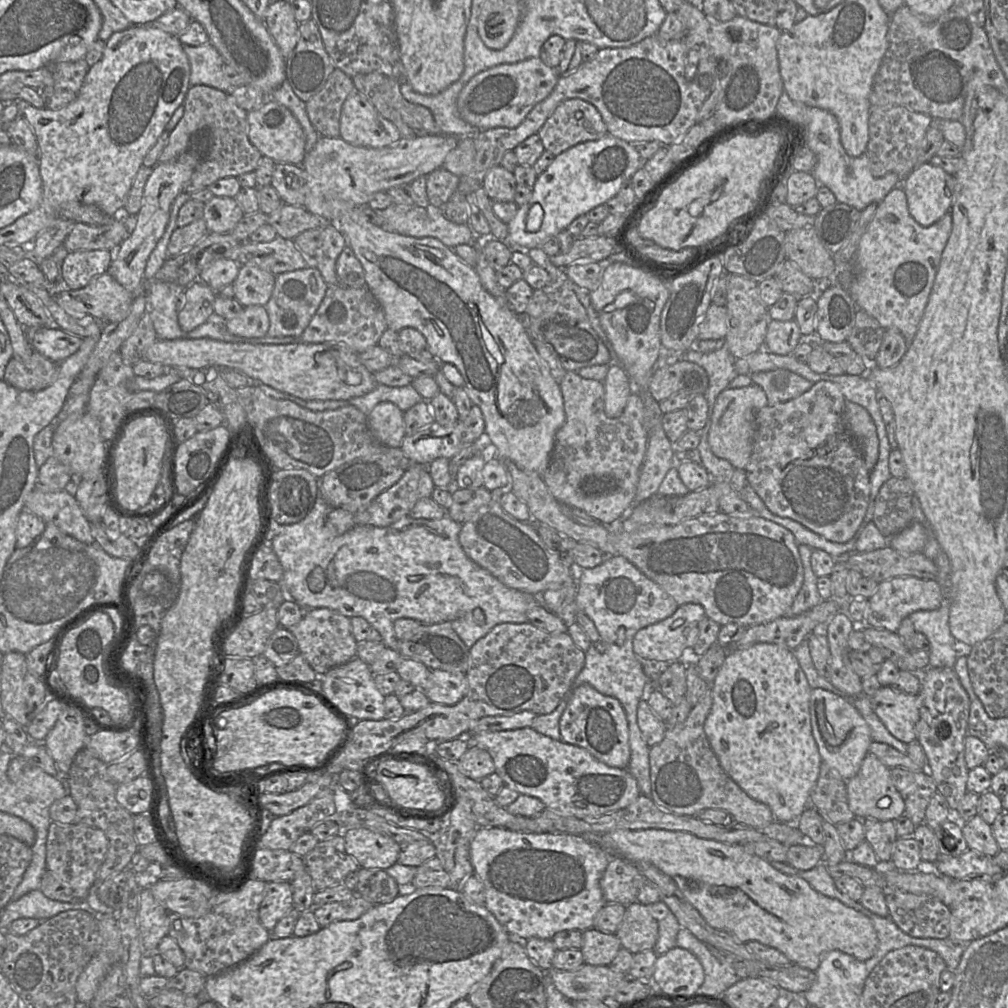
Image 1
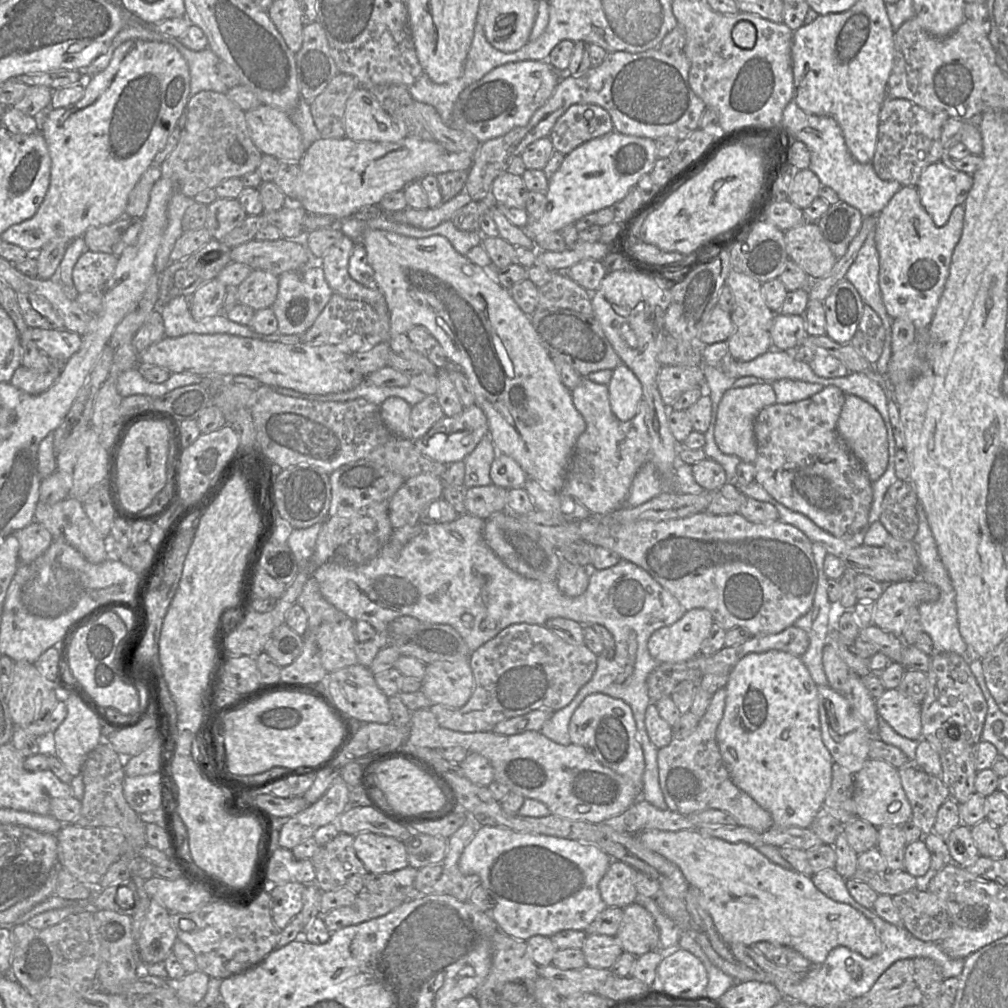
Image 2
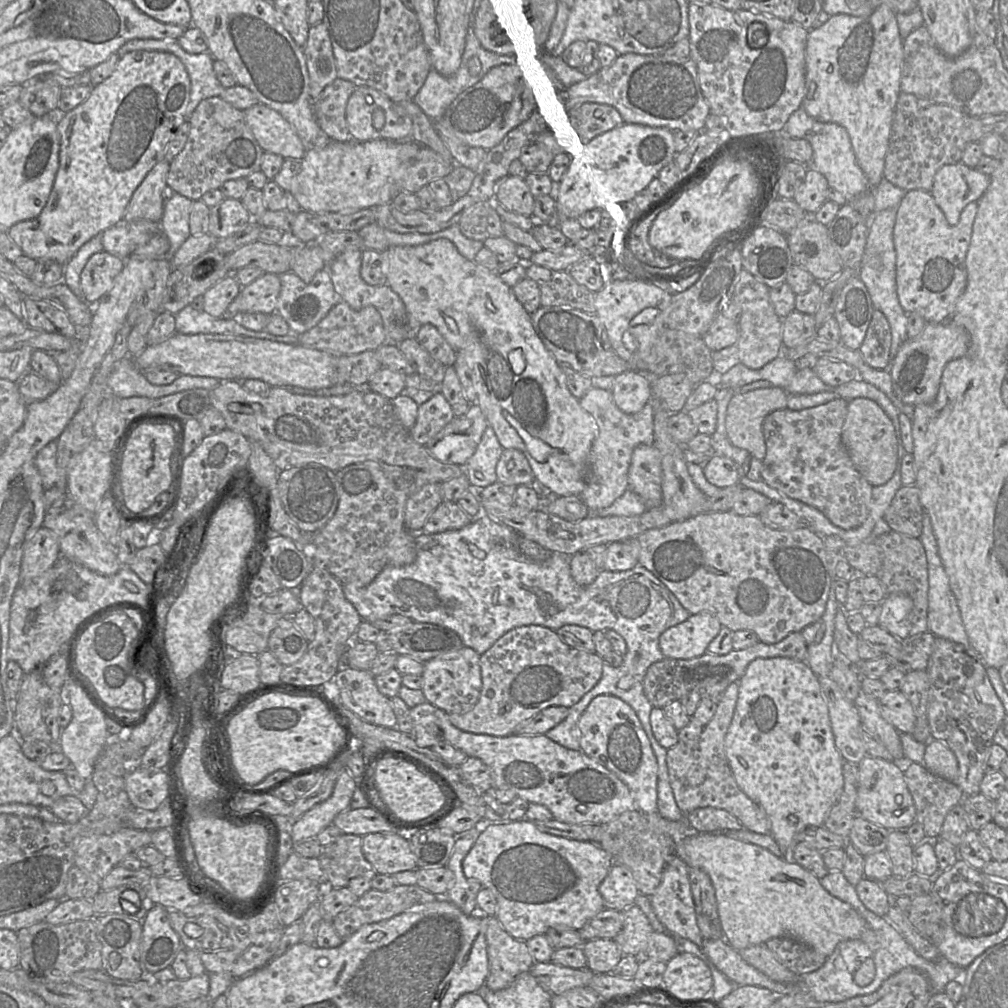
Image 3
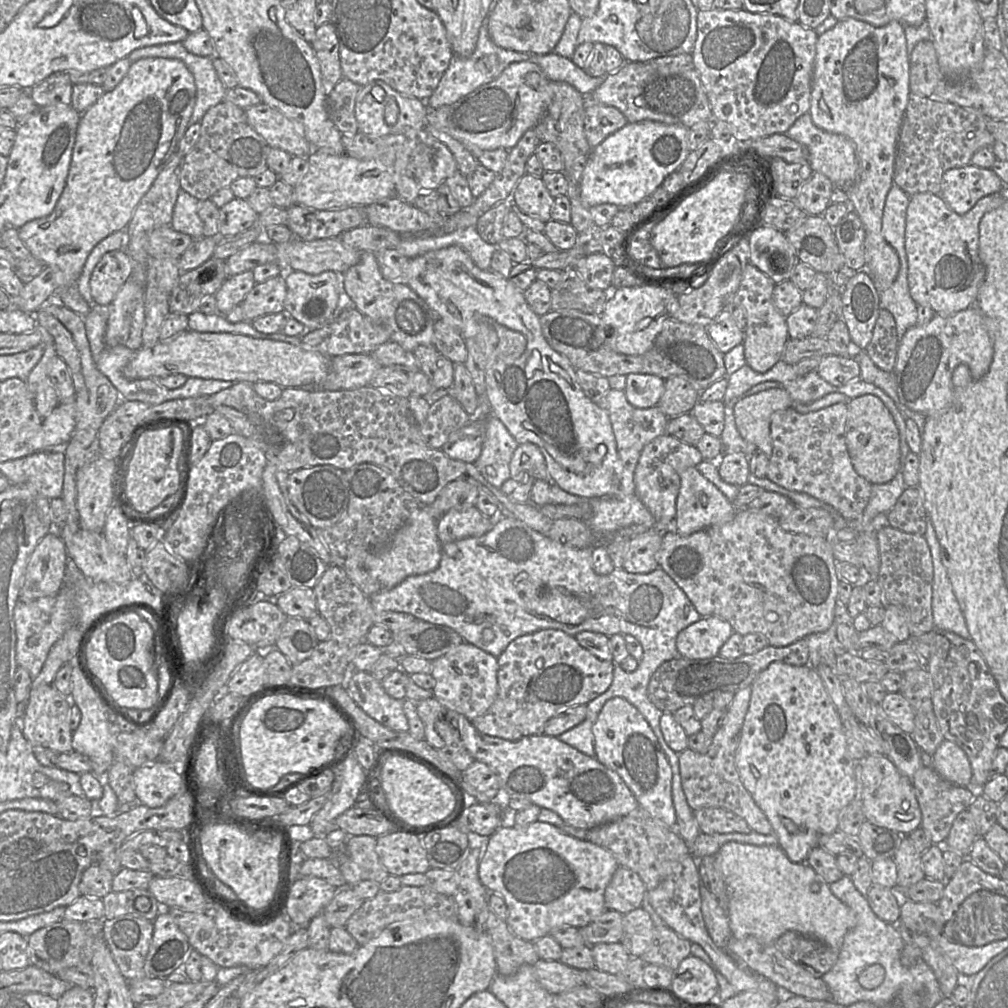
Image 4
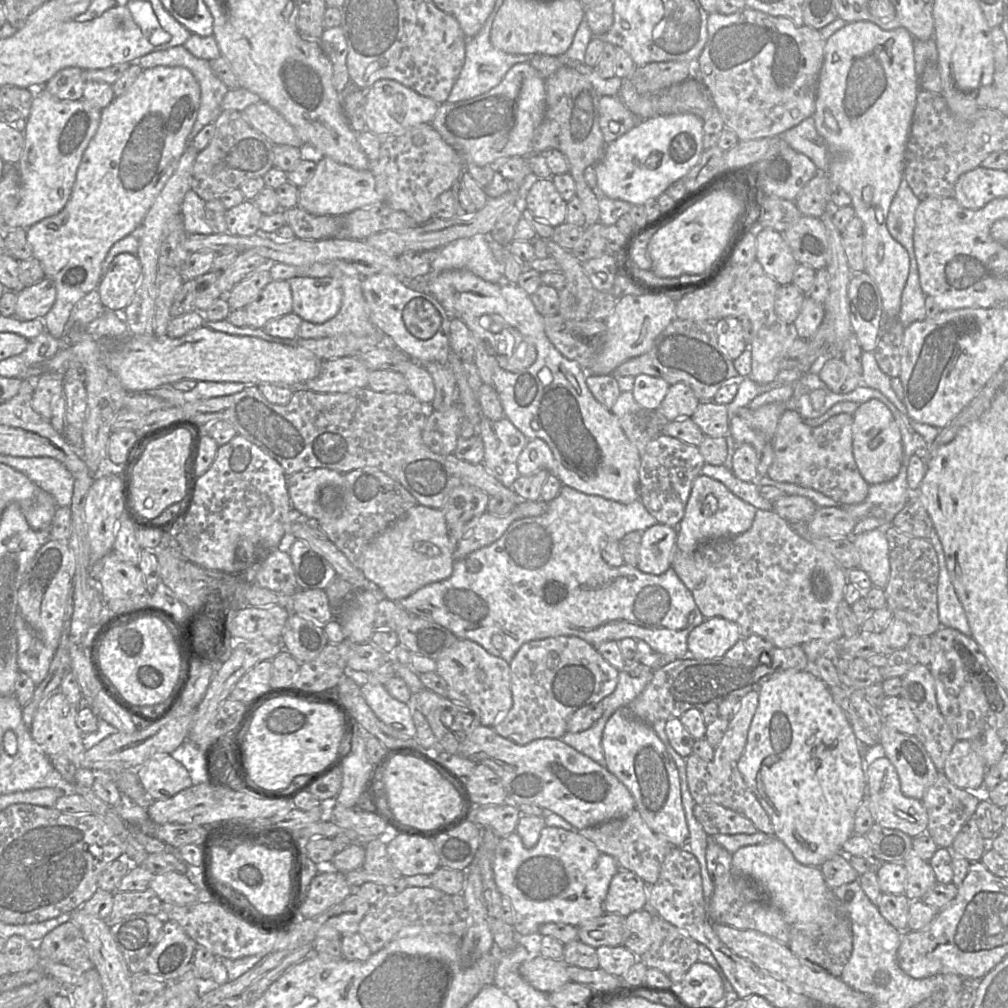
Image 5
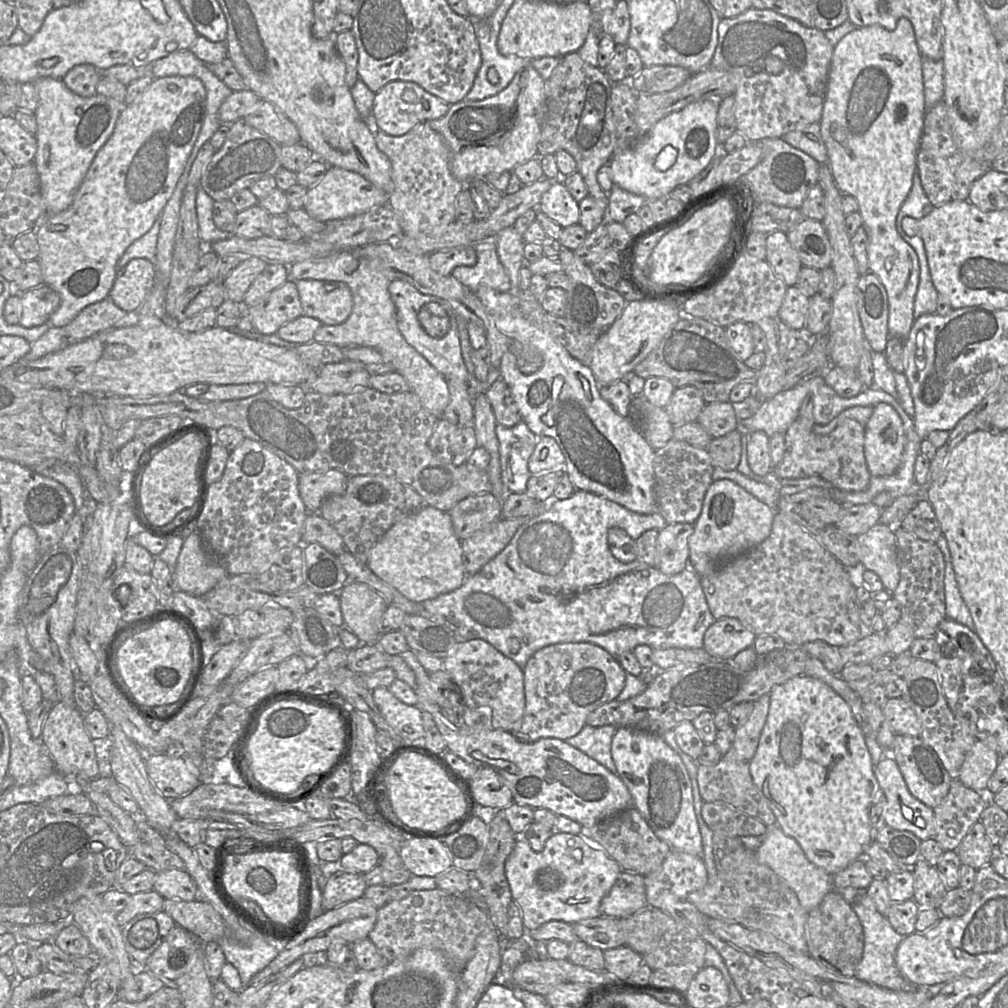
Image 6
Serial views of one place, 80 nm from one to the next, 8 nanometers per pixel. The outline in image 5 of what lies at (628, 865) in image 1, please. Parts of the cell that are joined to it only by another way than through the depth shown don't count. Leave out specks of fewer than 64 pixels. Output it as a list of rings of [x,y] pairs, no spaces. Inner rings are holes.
[[[620,869],[612,878],[603,903],[604,913],[627,917],[649,908],[648,886],[635,873]]]

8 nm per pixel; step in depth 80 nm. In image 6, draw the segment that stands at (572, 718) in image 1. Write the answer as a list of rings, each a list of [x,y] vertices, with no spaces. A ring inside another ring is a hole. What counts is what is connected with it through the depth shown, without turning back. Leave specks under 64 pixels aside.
[[[617,727],[611,744],[616,774],[633,797],[635,807],[655,835],[672,850],[702,857],[703,842],[694,807],[692,782],[680,756],[656,734]]]

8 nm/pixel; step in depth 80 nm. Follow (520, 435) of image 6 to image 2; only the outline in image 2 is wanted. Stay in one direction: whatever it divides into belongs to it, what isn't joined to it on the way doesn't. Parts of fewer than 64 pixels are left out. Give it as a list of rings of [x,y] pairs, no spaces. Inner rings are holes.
[[[487,433],[464,460],[464,487],[468,489],[492,484],[490,468],[497,454],[498,451]]]

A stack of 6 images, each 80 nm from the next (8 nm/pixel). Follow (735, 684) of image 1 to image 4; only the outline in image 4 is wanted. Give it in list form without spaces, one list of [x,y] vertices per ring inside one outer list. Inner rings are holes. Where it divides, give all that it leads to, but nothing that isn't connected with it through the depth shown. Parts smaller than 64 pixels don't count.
[[[772,662],[757,676],[750,687],[751,698],[735,754],[735,765],[744,787],[770,821],[773,834],[778,839],[778,845],[792,862],[805,863],[809,852],[813,848],[818,847],[819,837],[838,830],[839,814],[854,799],[856,788],[854,765],[856,761],[854,761],[848,753],[843,723],[815,668],[809,665],[793,666],[783,662]]]

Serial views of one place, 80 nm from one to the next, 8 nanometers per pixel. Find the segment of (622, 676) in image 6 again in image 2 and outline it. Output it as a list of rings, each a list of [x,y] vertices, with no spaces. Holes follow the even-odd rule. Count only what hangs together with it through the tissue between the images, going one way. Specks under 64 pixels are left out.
[[[518,623],[503,629],[469,656],[475,679],[475,689],[468,702],[460,708],[431,704],[429,707],[443,728],[463,732],[493,732],[501,721],[524,715],[536,709],[557,711],[567,706],[580,689],[593,677],[598,655],[584,644],[572,645],[548,630],[544,625]]]

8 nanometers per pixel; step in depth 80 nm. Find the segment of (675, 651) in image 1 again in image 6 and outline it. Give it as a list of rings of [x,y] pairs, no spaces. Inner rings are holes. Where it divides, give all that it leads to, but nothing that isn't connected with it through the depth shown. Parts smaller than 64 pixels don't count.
[[[735,618],[717,619],[705,632],[703,647],[716,659],[731,659],[740,651],[752,647],[757,636]]]

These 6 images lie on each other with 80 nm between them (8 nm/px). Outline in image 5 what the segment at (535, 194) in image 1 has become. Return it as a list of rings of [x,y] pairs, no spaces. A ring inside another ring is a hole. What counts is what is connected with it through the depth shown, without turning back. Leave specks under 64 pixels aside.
[[[695,114],[659,115],[639,120],[632,129],[606,145],[602,158],[594,166],[597,191],[601,196],[623,200],[633,206],[644,205],[682,179],[699,162],[703,151],[703,120]]]

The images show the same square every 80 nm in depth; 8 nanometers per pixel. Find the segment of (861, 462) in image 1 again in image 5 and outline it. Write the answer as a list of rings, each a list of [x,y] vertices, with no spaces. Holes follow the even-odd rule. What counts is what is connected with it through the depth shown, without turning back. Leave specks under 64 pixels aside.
[[[793,409],[781,414],[772,440],[774,457],[768,477],[777,482],[812,488],[841,505],[862,503],[867,498],[870,485],[860,474],[853,456],[852,415],[834,415],[816,427],[807,425],[804,419]]]

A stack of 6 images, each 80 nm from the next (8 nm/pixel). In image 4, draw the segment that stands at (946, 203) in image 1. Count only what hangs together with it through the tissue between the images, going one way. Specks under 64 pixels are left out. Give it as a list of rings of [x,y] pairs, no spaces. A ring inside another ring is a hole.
[[[968,164],[943,174],[940,196],[955,213],[963,215],[978,200],[999,193],[1004,187],[1003,181],[990,168]]]

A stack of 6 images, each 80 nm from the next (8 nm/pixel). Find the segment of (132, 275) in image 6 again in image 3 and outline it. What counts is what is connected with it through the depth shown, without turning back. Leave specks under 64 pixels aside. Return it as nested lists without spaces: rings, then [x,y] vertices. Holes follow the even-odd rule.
[[[103,250],[93,254],[80,275],[83,301],[99,301],[104,297],[112,289],[114,279],[122,271],[125,260]]]

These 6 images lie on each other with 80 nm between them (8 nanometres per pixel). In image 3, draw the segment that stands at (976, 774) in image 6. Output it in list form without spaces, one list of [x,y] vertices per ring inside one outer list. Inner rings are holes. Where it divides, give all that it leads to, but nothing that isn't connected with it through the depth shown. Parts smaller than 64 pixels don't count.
[[[931,739],[925,748],[923,765],[935,775],[954,782],[959,765],[954,752],[942,741]]]

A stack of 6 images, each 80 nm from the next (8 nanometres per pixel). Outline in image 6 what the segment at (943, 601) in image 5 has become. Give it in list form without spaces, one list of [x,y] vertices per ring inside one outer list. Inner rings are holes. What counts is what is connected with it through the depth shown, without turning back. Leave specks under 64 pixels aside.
[[[941,536],[937,540],[936,545],[943,553],[945,559],[944,592],[946,619],[954,620],[974,630],[973,618],[958,587],[946,538]]]

